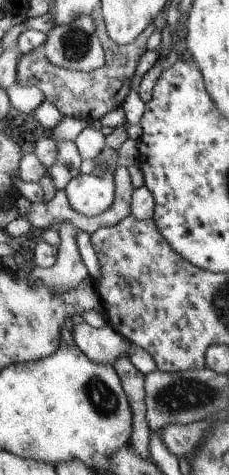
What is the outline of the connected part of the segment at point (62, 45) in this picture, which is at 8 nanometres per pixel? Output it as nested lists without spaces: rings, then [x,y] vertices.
[[[82,16],[70,24],[54,26],[43,45],[45,58],[54,66],[88,73],[105,62],[105,50],[95,34],[91,16]]]

